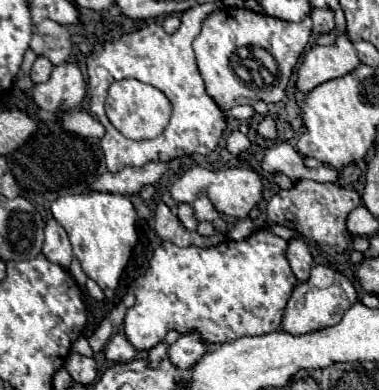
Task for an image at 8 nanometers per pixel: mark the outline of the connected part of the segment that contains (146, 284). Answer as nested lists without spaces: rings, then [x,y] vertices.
[[[269,229],[255,231],[243,241],[223,241],[209,249],[177,247],[163,241],[155,249],[145,275],[137,277],[133,283],[135,305],[125,311],[125,337],[137,351],[149,351],[151,347],[161,343],[171,329],[177,329],[179,333],[197,329],[209,343],[227,343],[245,335],[263,335],[277,331],[289,295],[297,285],[297,279],[291,273],[285,257],[285,249],[287,241],[273,235]]]

